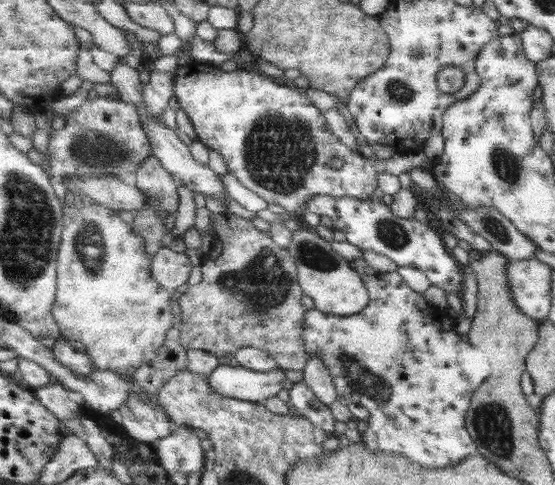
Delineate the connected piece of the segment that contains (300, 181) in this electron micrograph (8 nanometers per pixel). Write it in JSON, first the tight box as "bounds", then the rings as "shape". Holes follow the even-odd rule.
{"bounds":[174,60,435,216],"shape":[[[193,60],[186,66],[177,69],[174,88],[175,96],[179,100],[182,110],[184,110],[185,114],[192,122],[194,130],[197,133],[198,140],[200,140],[200,142],[202,142],[206,147],[218,152],[224,158],[228,172],[232,173],[237,180],[246,187],[246,189],[254,192],[266,203],[276,204],[282,207],[282,209],[284,209],[287,213],[294,216],[301,215],[301,213],[305,210],[305,206],[308,204],[308,200],[310,200],[313,196],[320,194],[332,195],[335,197],[352,196],[352,198],[358,198],[360,200],[369,200],[374,197],[374,190],[379,187],[379,174],[388,173],[400,176],[400,174],[409,172],[409,170],[412,170],[413,168],[432,171],[434,167],[435,160],[431,159],[423,150],[408,153],[395,152],[389,159],[375,158],[374,160],[364,157],[361,153],[358,153],[358,151],[348,148],[348,146],[346,146],[346,144],[344,144],[344,142],[342,142],[342,140],[340,140],[334,132],[330,131],[330,127],[328,127],[328,124],[326,123],[324,114],[322,114],[322,111],[317,106],[314,106],[310,97],[306,96],[306,92],[302,94],[302,92],[298,92],[298,89],[294,90],[294,88],[288,88],[288,86],[280,86],[280,84],[272,82],[272,80],[270,80],[270,76],[264,76],[264,73],[256,74],[256,72],[246,72],[246,69],[242,69],[242,64],[240,68],[234,71],[224,72],[224,70],[221,70],[220,67],[198,63],[196,60]],[[333,158],[340,158],[340,160],[344,161],[344,166],[340,170],[331,166]]]}

